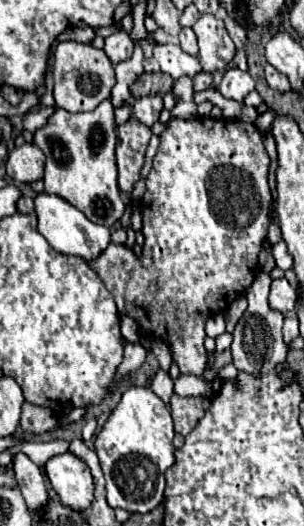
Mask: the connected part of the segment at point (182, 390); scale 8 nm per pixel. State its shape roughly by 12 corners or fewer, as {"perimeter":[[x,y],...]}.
{"perimeter":[[180,375],[174,393],[180,397],[210,397],[212,385],[200,377]]}

